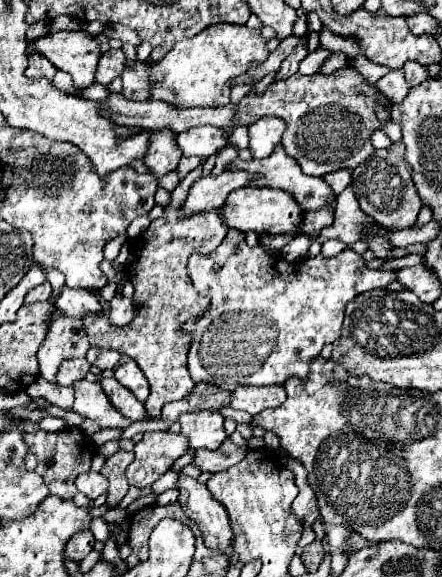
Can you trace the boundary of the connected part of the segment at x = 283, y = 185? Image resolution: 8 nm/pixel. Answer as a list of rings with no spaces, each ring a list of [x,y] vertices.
[[[277,146],[273,150],[271,156],[263,158],[263,160],[257,160],[257,158],[251,158],[251,160],[241,160],[241,158],[235,158],[235,162],[227,164],[225,170],[245,170],[253,176],[253,186],[269,186],[269,188],[279,188],[279,190],[285,190],[289,192],[293,198],[297,198],[299,206],[303,212],[309,212],[309,210],[321,210],[323,206],[335,206],[335,200],[337,196],[333,194],[333,190],[327,186],[327,182],[323,178],[315,178],[315,176],[307,176],[301,172],[299,164],[285,152],[283,146]]]

